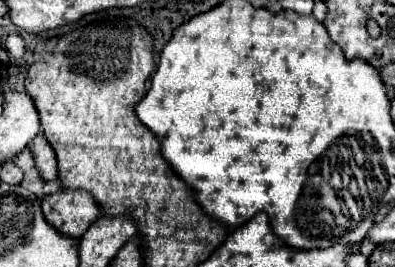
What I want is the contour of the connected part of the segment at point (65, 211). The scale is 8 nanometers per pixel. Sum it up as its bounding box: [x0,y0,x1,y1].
[42,189,100,237]

